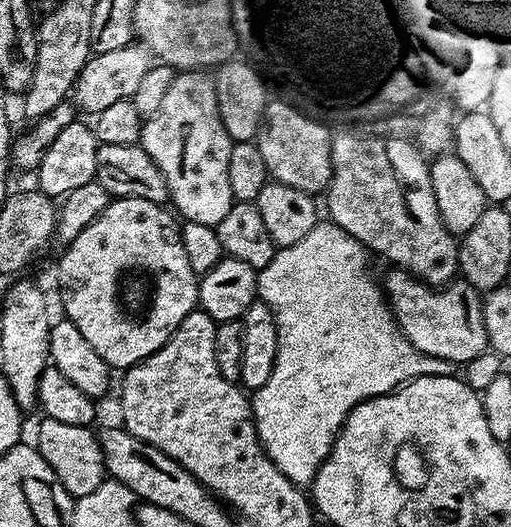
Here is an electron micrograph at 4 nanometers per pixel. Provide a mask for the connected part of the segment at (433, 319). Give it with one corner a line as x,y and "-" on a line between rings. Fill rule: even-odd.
391,269
381,286
395,313
404,337
417,350
446,363
462,365
488,350
480,292
466,281
455,281
442,289
420,282
410,272

